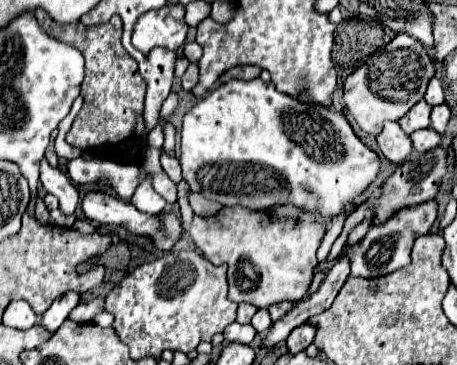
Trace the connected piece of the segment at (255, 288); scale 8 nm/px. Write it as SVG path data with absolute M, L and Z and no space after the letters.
M292 203L270 209L246 209L242 205L222 207L212 217L194 215L188 235L214 265L228 265L228 297L236 303L270 307L280 301L300 301L308 295L316 261L316 249L330 221L320 213L308 213Z

